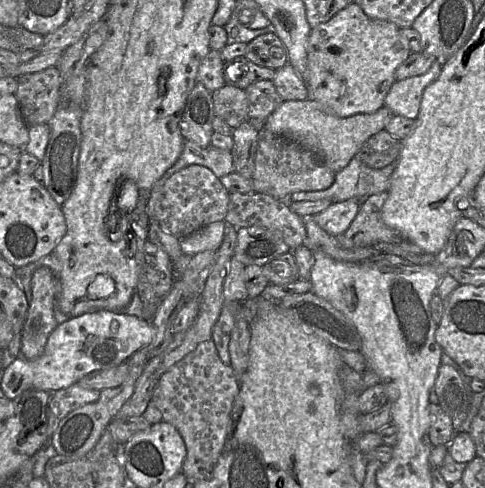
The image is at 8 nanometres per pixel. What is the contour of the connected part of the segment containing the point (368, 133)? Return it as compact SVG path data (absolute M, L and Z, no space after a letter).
M306 100L283 101L265 120L264 129L292 140L313 152L331 171L341 171L374 134L385 129L392 117L385 106L374 113L355 114L341 118L329 112L319 102Z

